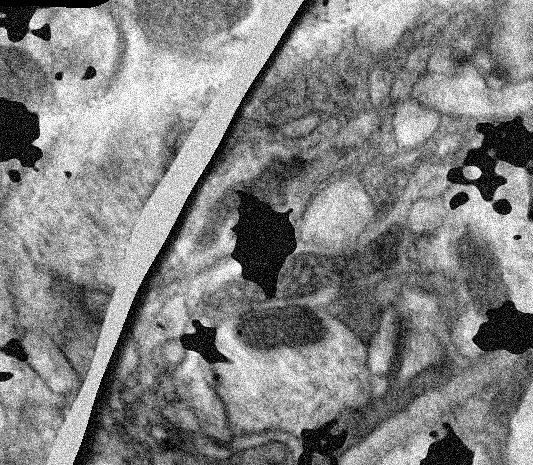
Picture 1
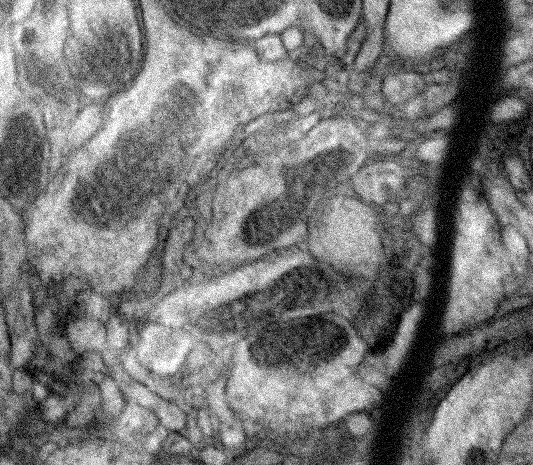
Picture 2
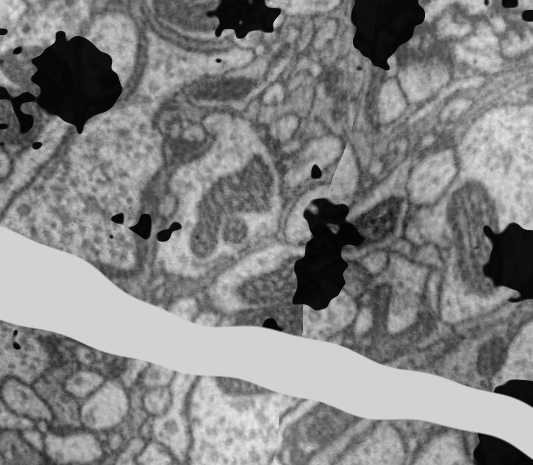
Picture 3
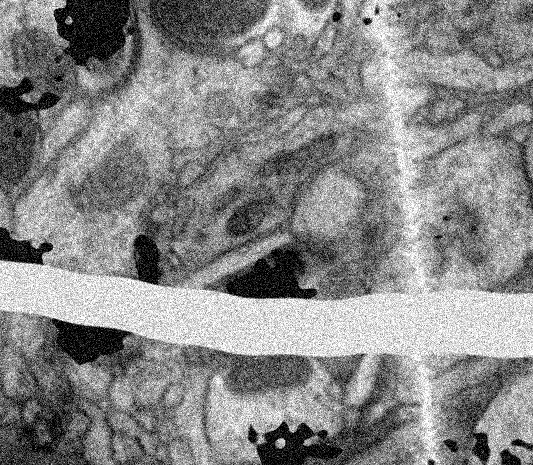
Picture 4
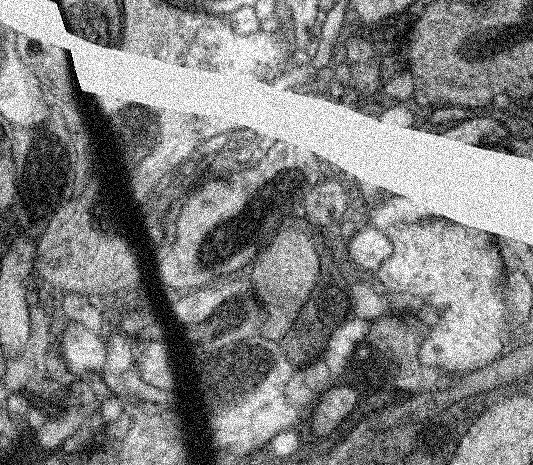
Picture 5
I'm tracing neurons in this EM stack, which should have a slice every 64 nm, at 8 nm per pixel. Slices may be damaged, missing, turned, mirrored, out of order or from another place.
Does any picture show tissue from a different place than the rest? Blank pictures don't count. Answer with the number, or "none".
none

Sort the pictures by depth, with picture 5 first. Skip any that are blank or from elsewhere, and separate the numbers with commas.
5, 2, 4, 1, 3

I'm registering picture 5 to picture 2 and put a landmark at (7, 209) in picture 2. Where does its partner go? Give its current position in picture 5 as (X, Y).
(24, 218)

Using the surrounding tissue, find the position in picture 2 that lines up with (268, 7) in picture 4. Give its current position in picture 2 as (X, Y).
(285, 5)

